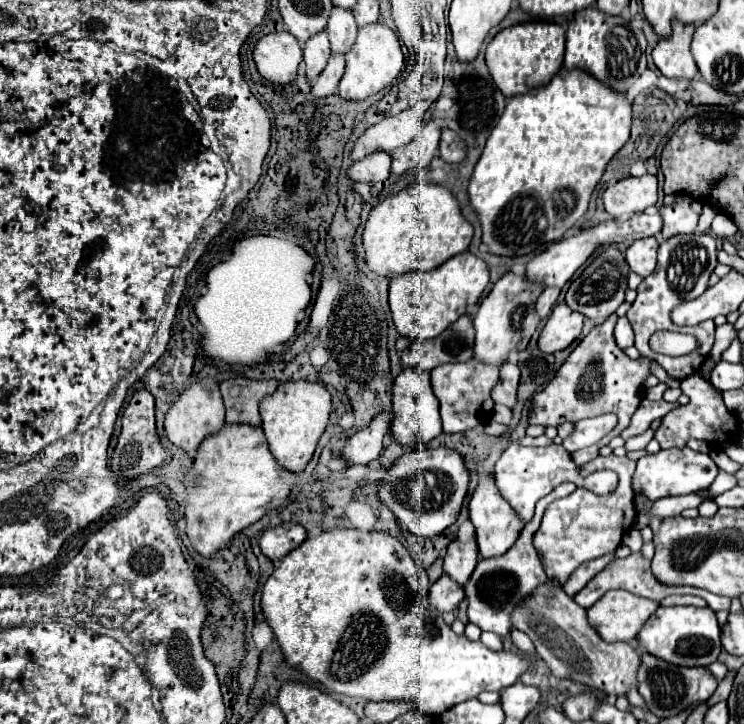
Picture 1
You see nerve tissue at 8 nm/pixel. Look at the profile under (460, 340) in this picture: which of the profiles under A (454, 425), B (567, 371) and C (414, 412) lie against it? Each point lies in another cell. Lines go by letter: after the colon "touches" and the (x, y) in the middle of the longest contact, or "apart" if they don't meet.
A: touches (451, 362)
B: apart
C: touches (417, 367)

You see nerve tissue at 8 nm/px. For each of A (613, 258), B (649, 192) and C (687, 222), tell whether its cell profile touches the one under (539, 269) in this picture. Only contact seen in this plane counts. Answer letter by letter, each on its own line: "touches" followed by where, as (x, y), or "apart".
A: touches (612, 245)
B: touches (630, 215)
C: touches (662, 224)

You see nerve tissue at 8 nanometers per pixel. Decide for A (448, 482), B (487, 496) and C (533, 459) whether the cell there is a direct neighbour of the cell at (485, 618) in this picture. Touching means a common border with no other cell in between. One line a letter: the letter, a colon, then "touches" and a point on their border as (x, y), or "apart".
A: apart
B: touches (508, 549)
C: touches (549, 493)

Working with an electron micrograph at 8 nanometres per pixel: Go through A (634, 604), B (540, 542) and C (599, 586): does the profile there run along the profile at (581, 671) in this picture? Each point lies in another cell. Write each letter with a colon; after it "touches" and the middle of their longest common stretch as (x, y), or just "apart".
A: touches (599, 634)
B: touches (555, 582)
C: touches (577, 603)

